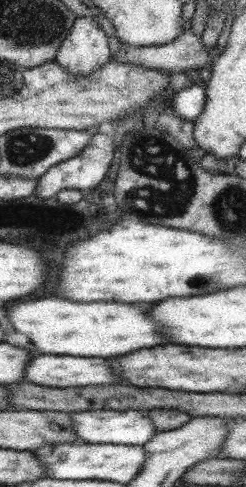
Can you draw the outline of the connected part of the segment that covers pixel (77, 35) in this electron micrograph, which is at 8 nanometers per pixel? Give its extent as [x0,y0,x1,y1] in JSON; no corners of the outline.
[54,17,110,75]

